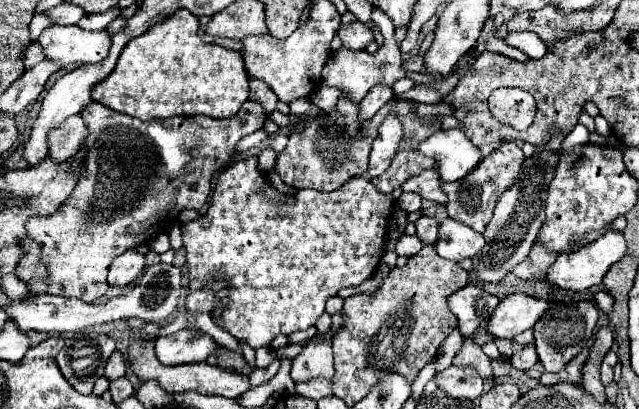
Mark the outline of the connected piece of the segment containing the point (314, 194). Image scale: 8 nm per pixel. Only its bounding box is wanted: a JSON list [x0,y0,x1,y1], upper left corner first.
[182,155,394,349]

